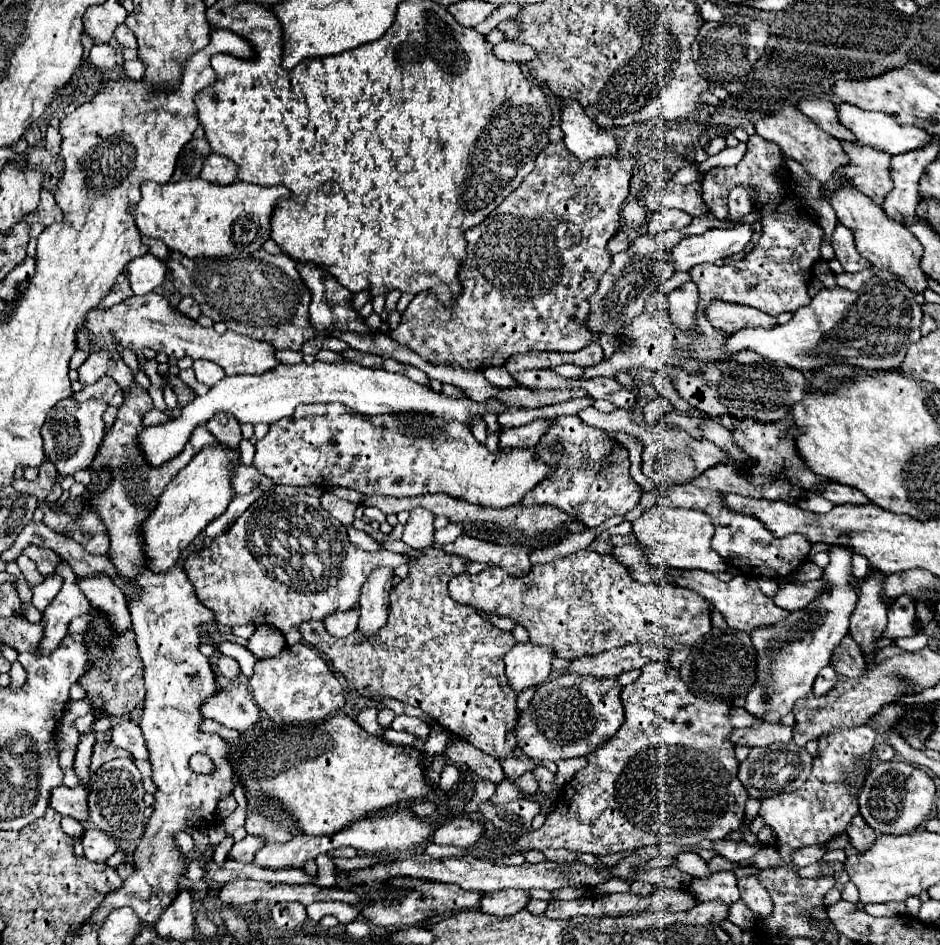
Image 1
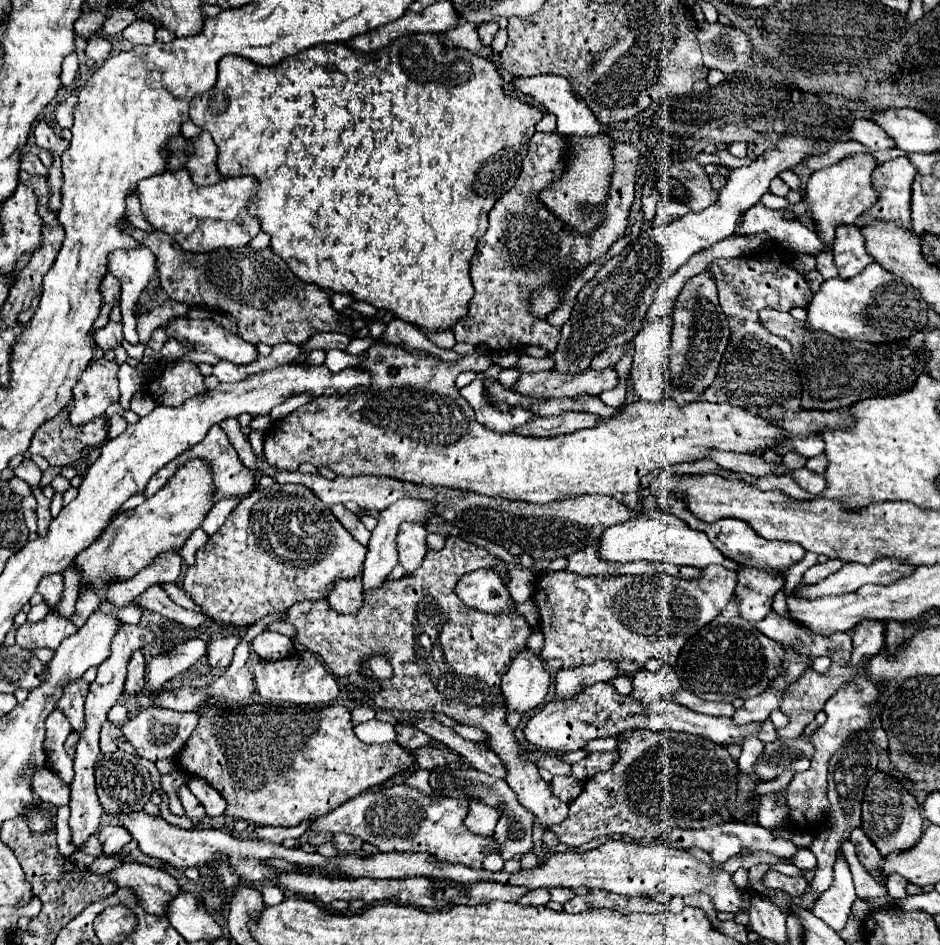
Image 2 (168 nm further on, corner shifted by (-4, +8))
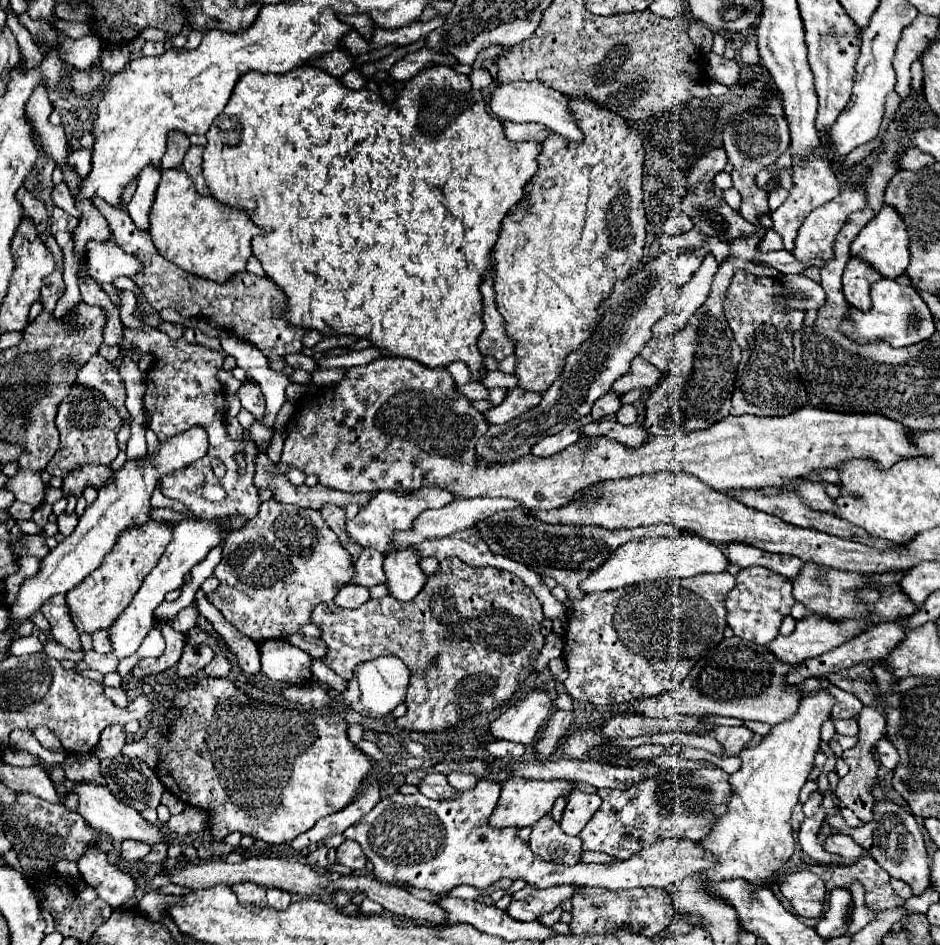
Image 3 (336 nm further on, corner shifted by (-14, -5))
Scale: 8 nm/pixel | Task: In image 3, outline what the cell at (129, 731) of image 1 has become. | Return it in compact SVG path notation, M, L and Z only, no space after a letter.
M185 645L183 655L177 663L177 673L181 677L193 677L203 671L203 667L215 657L215 651L209 645Z

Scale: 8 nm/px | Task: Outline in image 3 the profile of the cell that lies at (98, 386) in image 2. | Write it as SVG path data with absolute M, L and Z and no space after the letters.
M93 355L77 373L77 381L81 385L93 387L105 395L105 399L119 409L125 424L118 433L119 442L127 442L131 436L130 415L125 407L125 385L121 383L117 367L105 361L101 355Z

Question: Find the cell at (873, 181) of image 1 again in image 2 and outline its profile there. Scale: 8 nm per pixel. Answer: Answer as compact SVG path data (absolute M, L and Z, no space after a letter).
M851 154L851 156L845 156L843 160L839 160L837 164L811 174L811 178L807 182L807 200L805 202L790 205L784 198L770 192L764 194L761 201L771 209L791 208L795 212L795 218L809 212L809 216L819 226L817 234L821 236L821 240L825 244L831 246L837 226L855 224L857 218L877 202L877 188L873 188L875 166L877 166L877 162L871 154Z

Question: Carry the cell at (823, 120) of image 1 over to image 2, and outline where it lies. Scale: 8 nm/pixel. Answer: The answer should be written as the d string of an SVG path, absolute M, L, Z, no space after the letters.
M853 120L851 126L845 130L849 134L851 140L857 140L861 142L867 150L871 152L877 152L877 150L887 150L887 148L893 148L893 140L889 140L889 136L883 132L881 126L877 126L875 122L871 120Z

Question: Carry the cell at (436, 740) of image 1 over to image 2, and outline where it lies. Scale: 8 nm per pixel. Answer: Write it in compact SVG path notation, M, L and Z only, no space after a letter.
M457 724L453 730L455 730L461 738L465 738L465 740L477 740L477 742L483 742L483 734L479 734L479 730L477 730L477 728Z

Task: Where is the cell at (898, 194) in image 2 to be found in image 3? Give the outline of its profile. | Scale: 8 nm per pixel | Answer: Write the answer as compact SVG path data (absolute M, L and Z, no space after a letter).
M885 205L881 213L851 243L851 257L867 261L867 265L877 269L877 273L887 279L899 279L901 275L905 275L905 269L909 265L909 237L901 215L895 213L895 209L891 209L889 205Z

